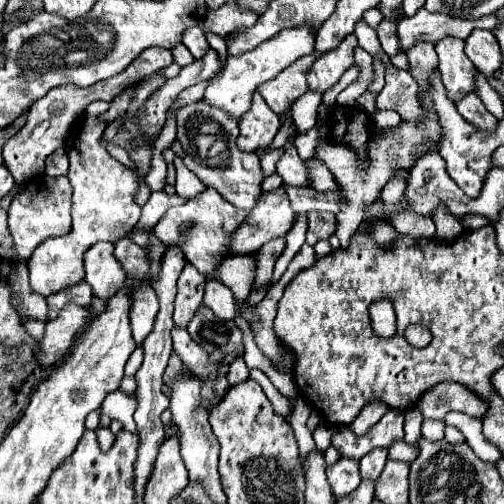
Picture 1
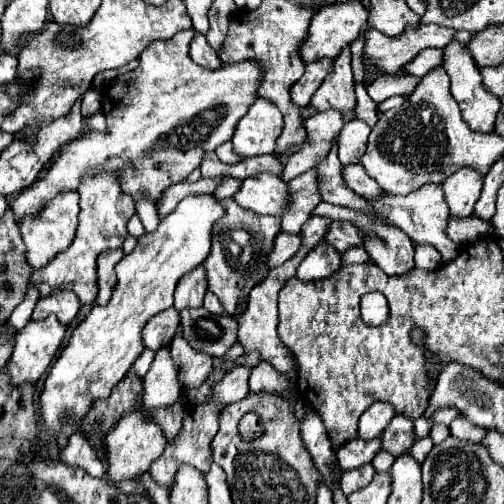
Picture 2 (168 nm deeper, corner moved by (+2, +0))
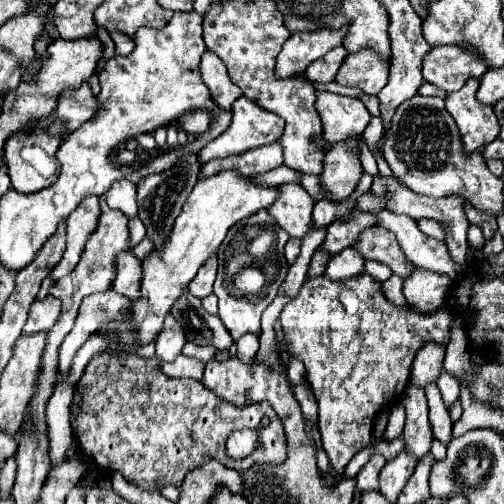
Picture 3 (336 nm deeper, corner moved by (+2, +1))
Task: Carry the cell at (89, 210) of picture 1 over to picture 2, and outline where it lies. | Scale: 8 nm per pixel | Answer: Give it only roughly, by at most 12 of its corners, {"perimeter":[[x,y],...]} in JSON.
{"perimeter":[[117,173],[83,175],[73,243],[31,281],[95,299],[95,257],[119,249],[133,197]]}

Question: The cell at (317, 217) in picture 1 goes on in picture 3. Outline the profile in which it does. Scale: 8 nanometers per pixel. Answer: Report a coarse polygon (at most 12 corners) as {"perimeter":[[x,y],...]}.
{"perimeter":[[367,228],[355,246],[363,258],[387,264],[407,278],[413,266],[395,234]]}

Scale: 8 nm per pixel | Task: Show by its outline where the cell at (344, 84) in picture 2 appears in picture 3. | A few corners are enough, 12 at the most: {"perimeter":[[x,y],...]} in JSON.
{"perimeter":[[317,92],[329,146],[361,136],[371,120],[361,100]]}

